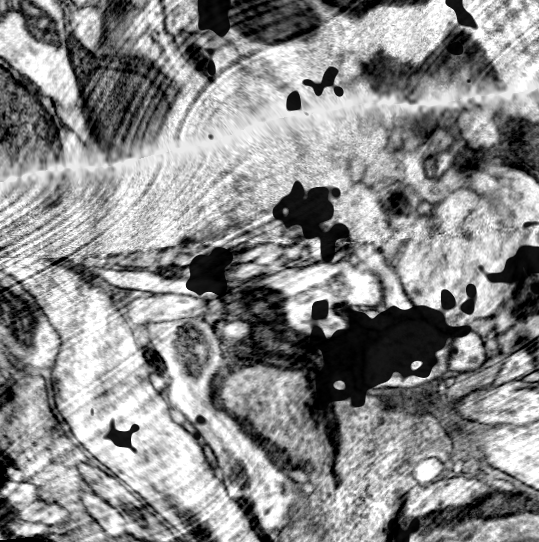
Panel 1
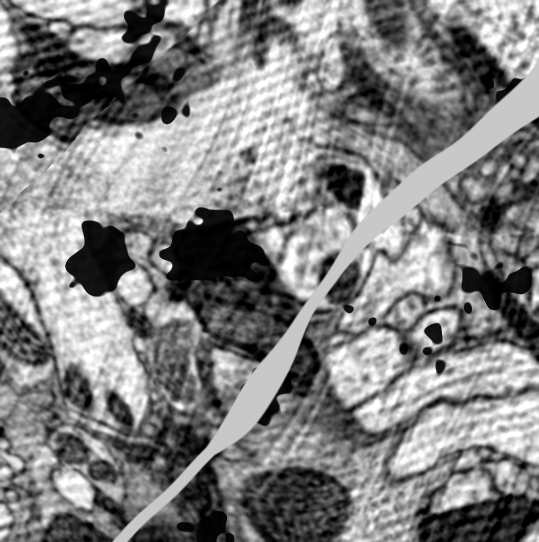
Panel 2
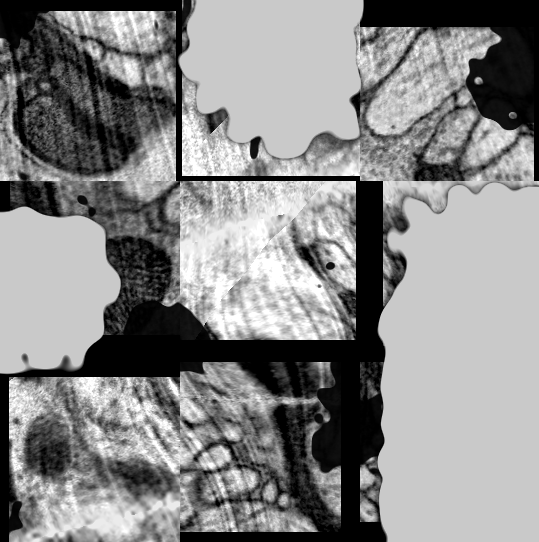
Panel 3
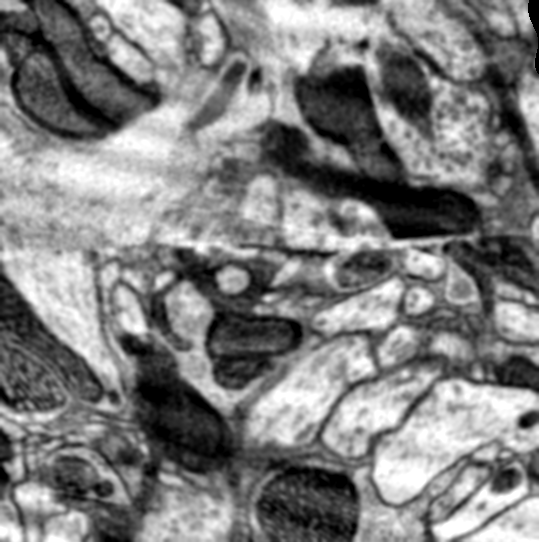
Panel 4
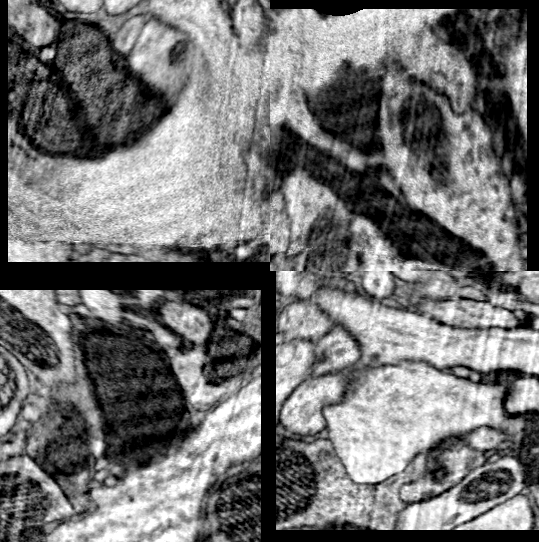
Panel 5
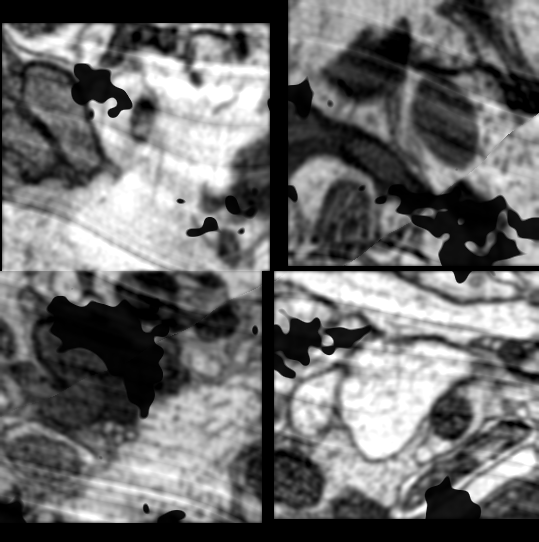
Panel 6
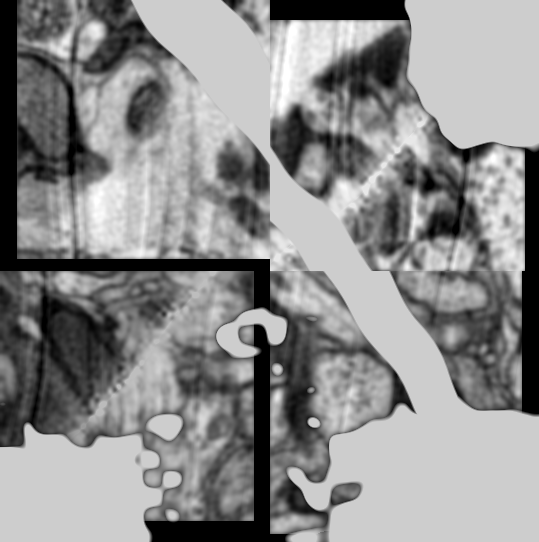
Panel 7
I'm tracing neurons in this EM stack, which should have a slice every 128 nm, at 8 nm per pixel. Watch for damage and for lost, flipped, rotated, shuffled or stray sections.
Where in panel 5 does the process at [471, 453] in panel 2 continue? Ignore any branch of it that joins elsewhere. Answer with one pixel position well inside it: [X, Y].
[487, 438]

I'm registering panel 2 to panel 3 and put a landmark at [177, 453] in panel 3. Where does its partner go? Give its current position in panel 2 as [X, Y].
[525, 56]

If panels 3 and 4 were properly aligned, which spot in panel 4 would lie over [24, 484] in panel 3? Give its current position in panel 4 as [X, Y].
[386, 109]

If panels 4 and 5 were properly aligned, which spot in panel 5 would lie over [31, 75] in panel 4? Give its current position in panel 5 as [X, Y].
[48, 99]

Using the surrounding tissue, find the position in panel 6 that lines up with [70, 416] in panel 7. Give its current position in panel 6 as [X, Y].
[84, 388]

